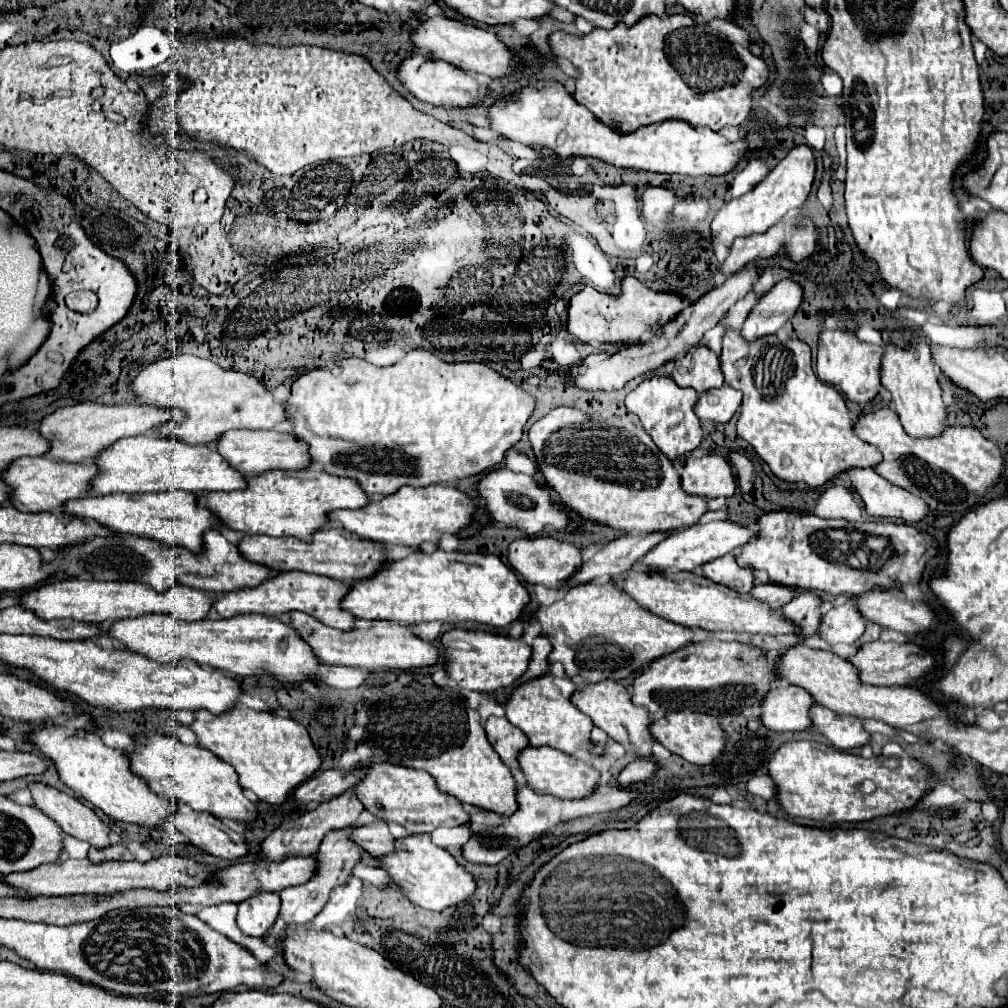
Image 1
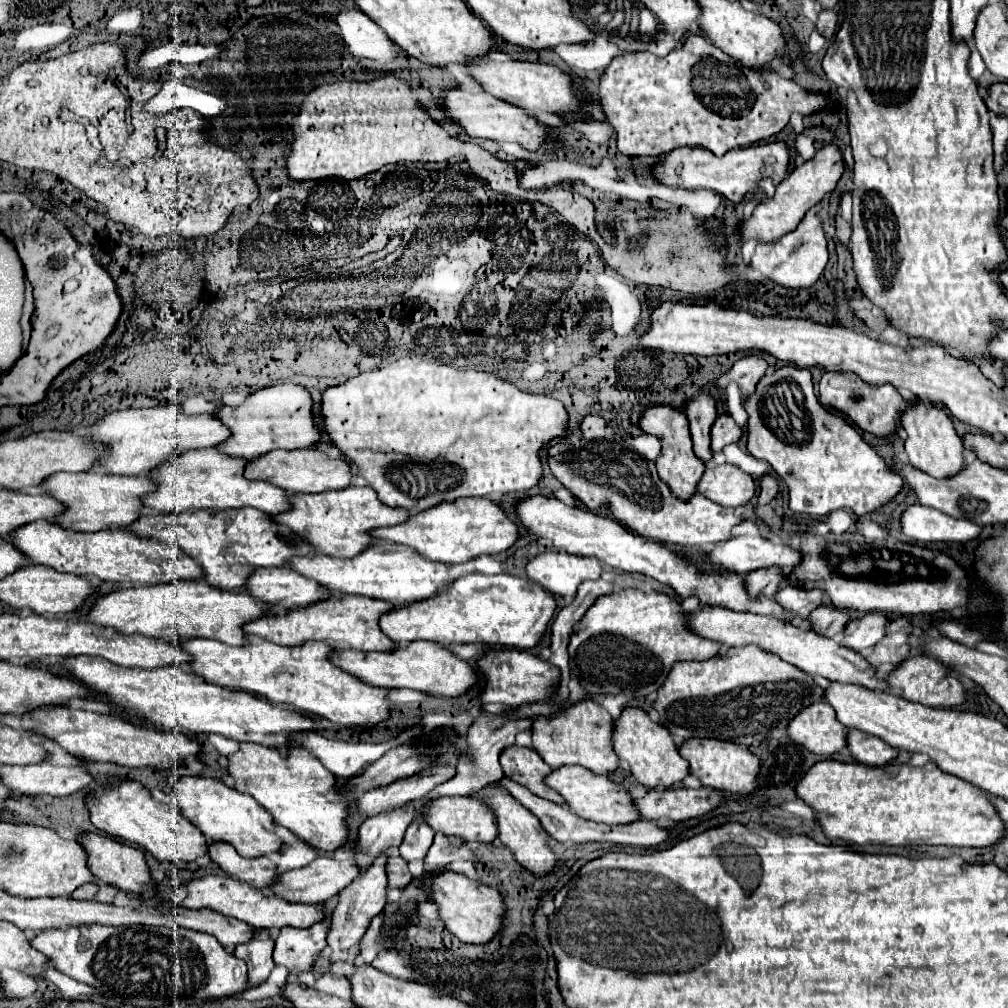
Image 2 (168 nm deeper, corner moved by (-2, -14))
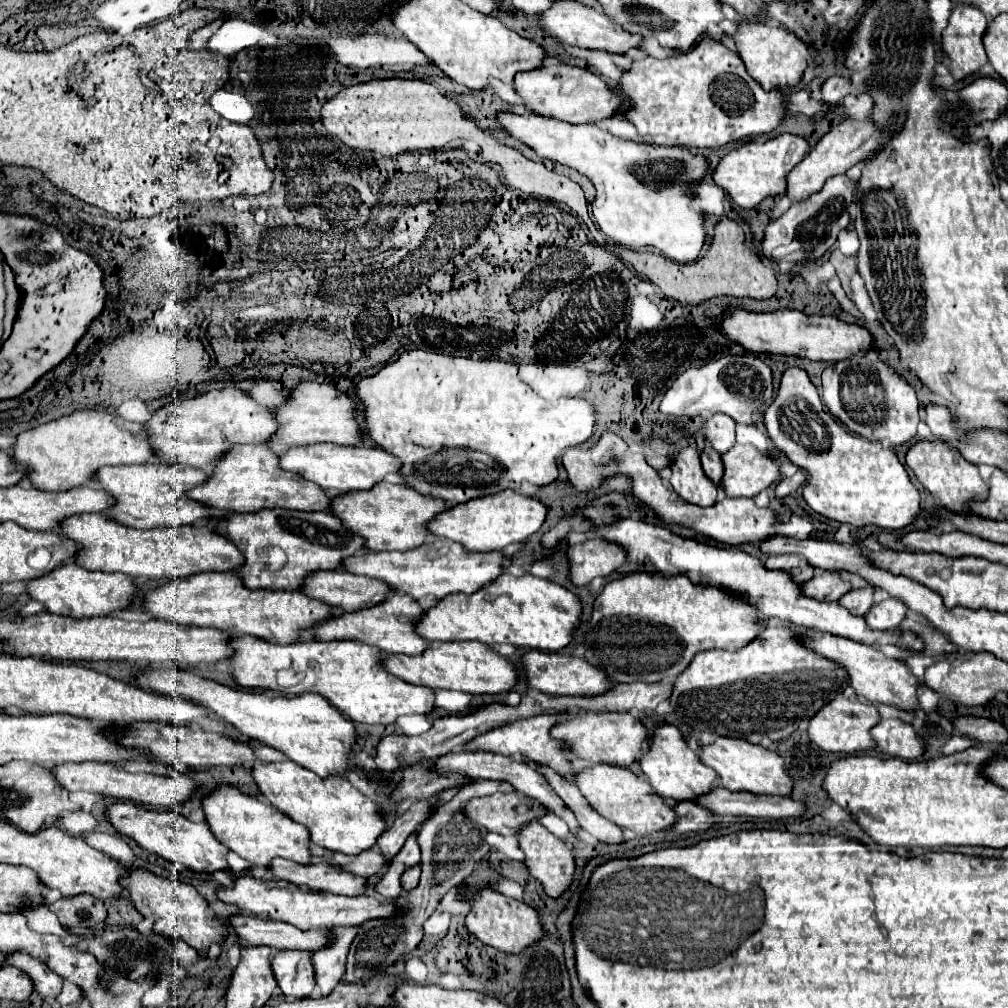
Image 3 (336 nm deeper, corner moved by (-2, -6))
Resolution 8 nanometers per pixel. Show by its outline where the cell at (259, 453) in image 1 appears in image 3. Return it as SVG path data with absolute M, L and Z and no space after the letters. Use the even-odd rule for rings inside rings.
M316 443L306 447L290 447L284 455L280 455L280 469L298 473L304 479L320 485L330 495L368 489L374 483L382 481L390 473L398 473L400 463L380 447L364 447L364 445L336 445L336 443Z

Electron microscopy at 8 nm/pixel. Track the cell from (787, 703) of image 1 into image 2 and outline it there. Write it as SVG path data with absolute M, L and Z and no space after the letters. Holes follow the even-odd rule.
M812 703L802 709L788 725L788 737L808 751L830 757L846 747L848 729L836 719L836 711L826 703Z

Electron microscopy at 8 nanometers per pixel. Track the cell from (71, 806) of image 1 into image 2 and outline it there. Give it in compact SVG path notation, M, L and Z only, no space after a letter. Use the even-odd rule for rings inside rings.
M86 833L82 835L82 845L88 853L88 867L90 871L106 885L114 885L124 893L134 893L134 895L142 895L142 893L152 893L156 883L150 877L148 865L144 861L144 853L140 849L134 849L130 845L118 843L114 839L108 837L100 837L96 833Z

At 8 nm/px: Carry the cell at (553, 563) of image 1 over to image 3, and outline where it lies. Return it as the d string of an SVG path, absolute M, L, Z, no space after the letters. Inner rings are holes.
M588 537L566 553L570 567L570 581L578 587L588 585L594 577L606 577L616 571L624 561L626 553L616 543L608 543L600 537Z

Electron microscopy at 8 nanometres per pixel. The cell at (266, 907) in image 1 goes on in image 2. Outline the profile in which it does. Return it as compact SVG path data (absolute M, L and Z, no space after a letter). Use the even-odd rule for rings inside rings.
M256 929L256 939L236 947L234 955L248 965L248 985L250 987L258 987L268 981L268 975L274 969L272 949L274 949L274 941L270 933L264 929Z

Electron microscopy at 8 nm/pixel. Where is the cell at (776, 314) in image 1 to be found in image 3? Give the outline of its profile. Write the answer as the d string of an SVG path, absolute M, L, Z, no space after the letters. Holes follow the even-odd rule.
M728 355L718 361L710 361L702 367L684 371L674 385L666 391L660 411L670 417L696 417L726 413L736 423L754 423L754 415L762 413L774 397L772 371L754 355Z

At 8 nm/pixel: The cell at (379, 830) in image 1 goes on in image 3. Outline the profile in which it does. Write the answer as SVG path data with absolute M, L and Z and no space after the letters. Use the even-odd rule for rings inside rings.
M414 865L410 869L406 869L400 877L400 883L402 883L402 889L404 891L410 891L418 885L418 879L420 879L420 865Z

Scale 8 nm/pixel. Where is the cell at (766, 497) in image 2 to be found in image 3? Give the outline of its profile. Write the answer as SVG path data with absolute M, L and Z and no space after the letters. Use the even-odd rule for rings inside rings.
M798 471L796 475L792 475L792 477L784 477L782 481L778 481L778 483L776 483L776 487L774 487L774 493L776 493L776 497L778 497L778 499L782 499L782 497L786 497L786 495L794 493L794 491L804 483L804 481L806 481L804 471Z

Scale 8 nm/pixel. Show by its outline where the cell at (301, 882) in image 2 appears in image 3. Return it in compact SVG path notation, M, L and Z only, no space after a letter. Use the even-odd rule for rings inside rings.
M368 849L356 855L344 855L344 853L332 853L332 857L328 859L332 865L340 867L342 871L348 871L356 877L370 877L376 871L384 871L384 857L380 855L380 851L376 849Z

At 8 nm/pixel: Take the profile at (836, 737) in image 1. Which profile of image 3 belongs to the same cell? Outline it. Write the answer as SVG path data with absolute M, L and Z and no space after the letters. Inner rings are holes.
M882 719L872 727L870 735L876 741L876 747L890 757L900 759L918 759L924 753L924 743L920 733L900 719Z

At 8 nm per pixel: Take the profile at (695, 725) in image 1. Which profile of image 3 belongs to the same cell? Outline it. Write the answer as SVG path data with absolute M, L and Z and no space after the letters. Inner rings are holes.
M718 737L714 743L704 745L700 751L700 761L706 767L712 767L718 775L718 783L730 791L750 791L756 795L790 795L792 779L784 771L784 761L776 751L764 749L762 745L752 745L744 739Z

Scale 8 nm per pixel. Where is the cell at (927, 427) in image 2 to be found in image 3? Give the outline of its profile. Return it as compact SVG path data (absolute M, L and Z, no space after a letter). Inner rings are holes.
M938 439L934 441L916 441L908 453L906 453L906 465L914 471L918 481L936 495L938 503L948 507L950 511L968 511L966 501L972 497L986 497L986 483L982 481L976 465L966 461L962 453L956 447L950 447L948 443L942 443Z

